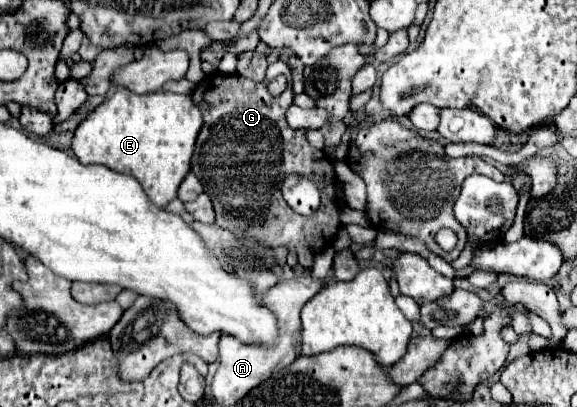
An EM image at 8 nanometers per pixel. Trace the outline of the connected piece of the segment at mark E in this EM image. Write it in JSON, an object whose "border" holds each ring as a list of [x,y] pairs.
{"border":[[[117,87],[117,91],[111,93],[97,109],[93,109],[93,113],[89,113],[89,117],[77,127],[71,149],[75,151],[77,159],[83,165],[97,163],[97,165],[105,165],[113,171],[135,177],[141,183],[147,197],[155,205],[165,207],[171,199],[177,197],[177,189],[191,169],[191,155],[195,149],[195,141],[197,141],[201,123],[203,123],[201,111],[197,109],[197,105],[191,101],[189,95],[177,95],[171,91],[137,95],[125,87]]]}

